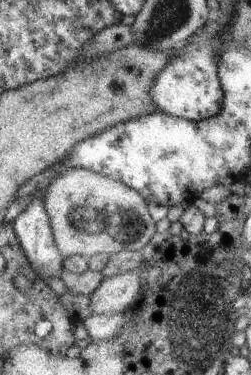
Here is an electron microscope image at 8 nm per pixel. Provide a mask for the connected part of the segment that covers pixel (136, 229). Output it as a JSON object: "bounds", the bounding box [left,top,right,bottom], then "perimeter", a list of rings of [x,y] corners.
{"bounds":[43,168,156,259],"perimeter":[[[85,168],[59,174],[44,189],[43,203],[53,240],[65,259],[73,254],[89,258],[101,252],[142,251],[156,232],[156,222],[139,192]]]}

